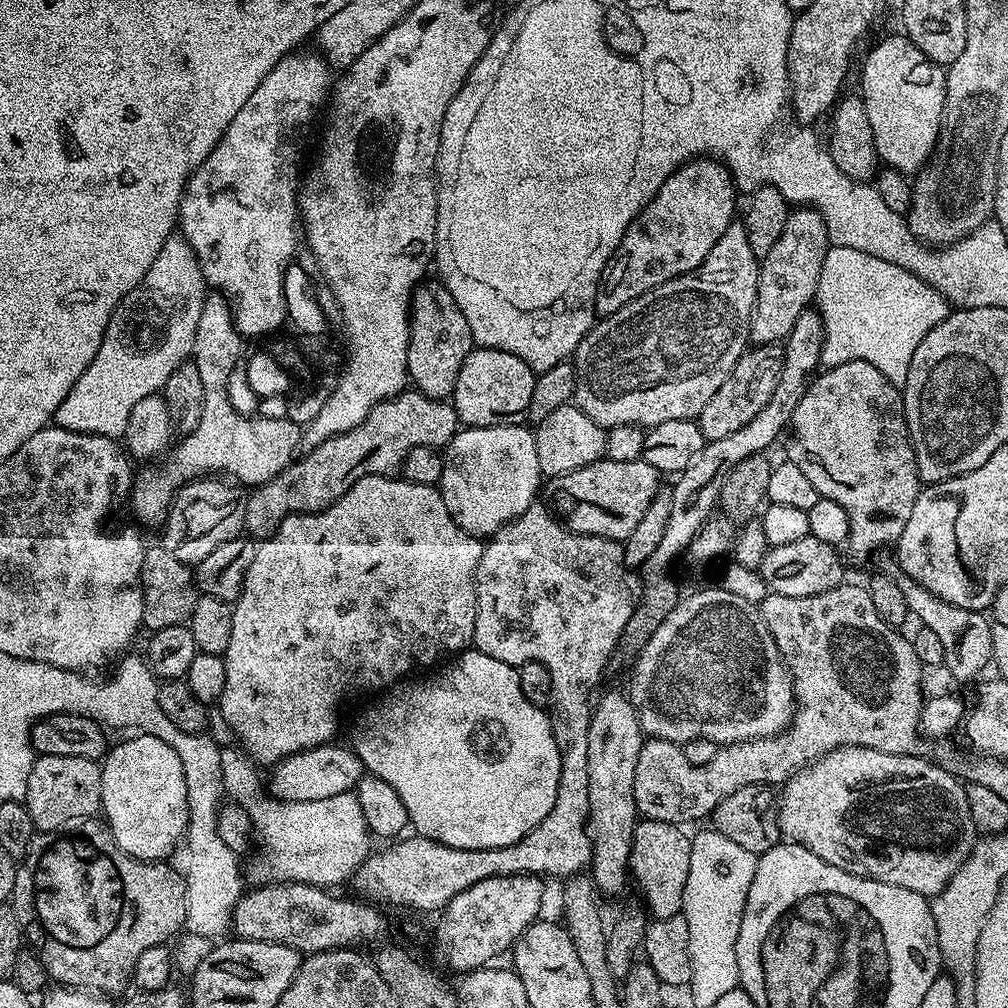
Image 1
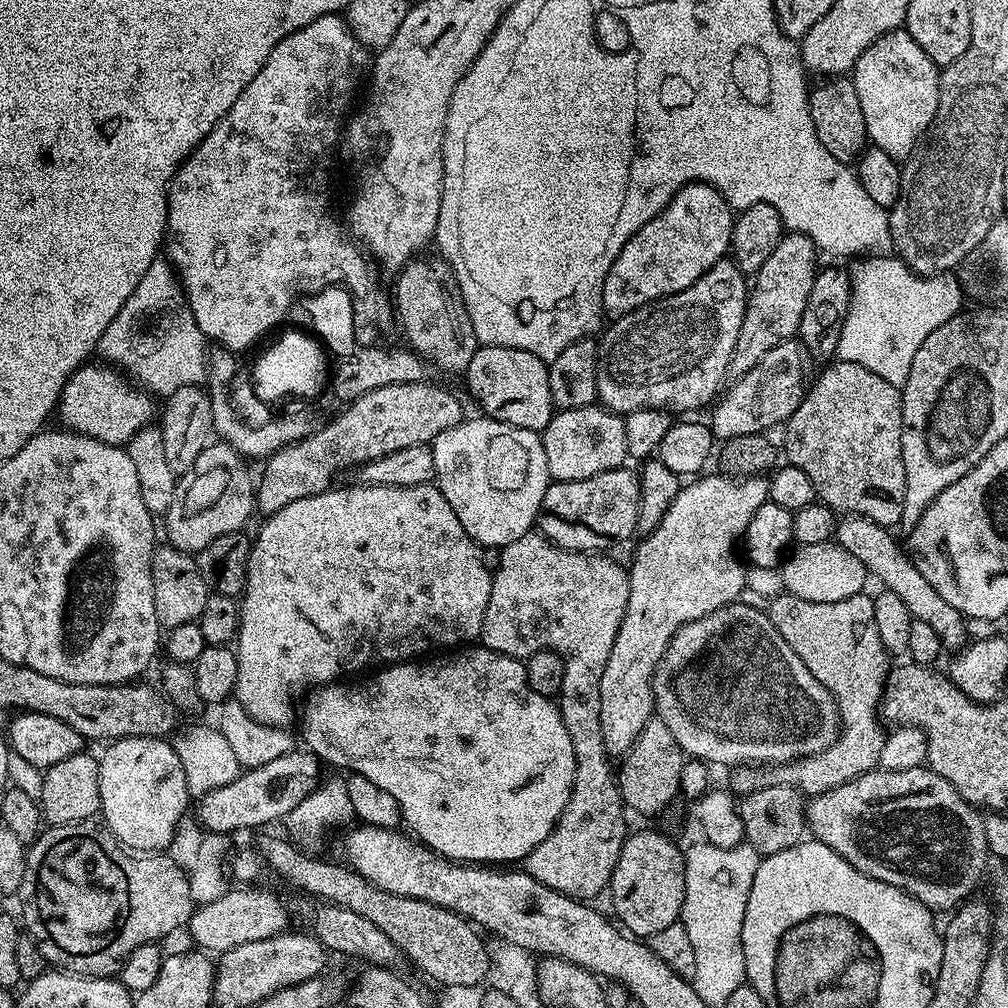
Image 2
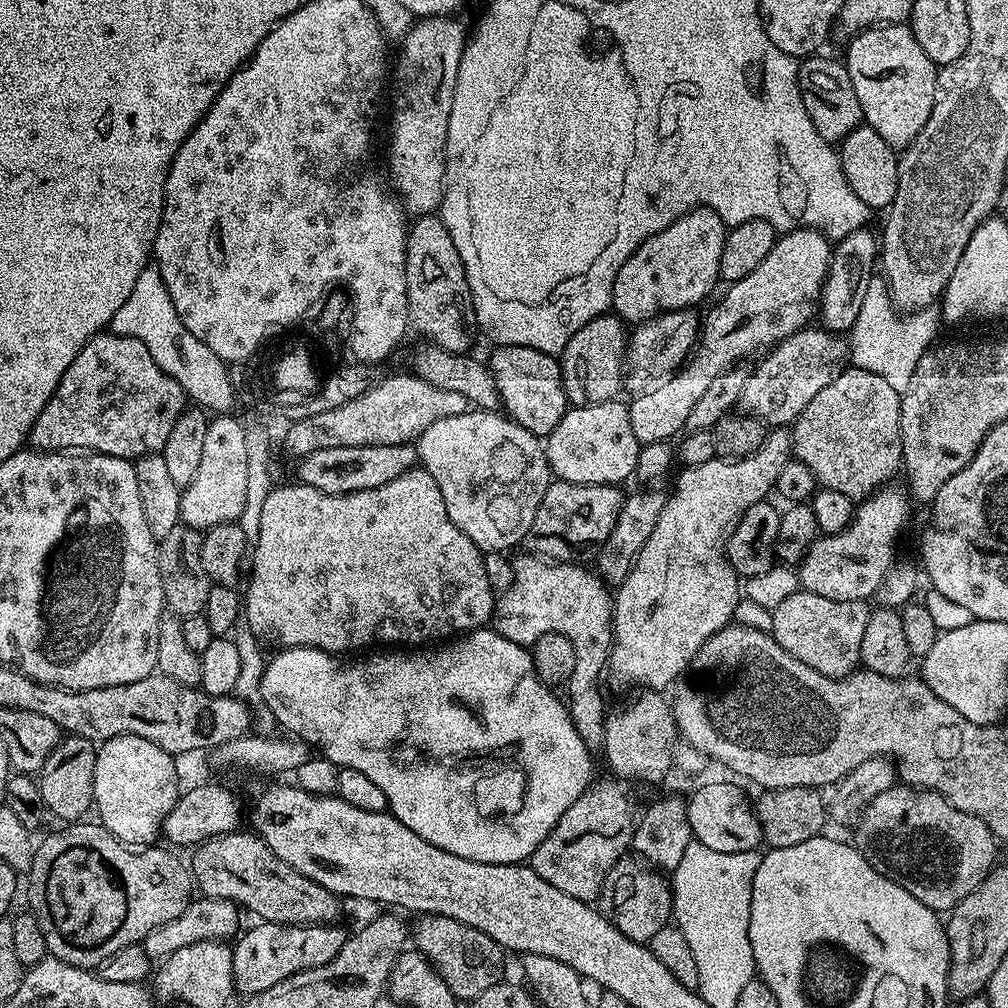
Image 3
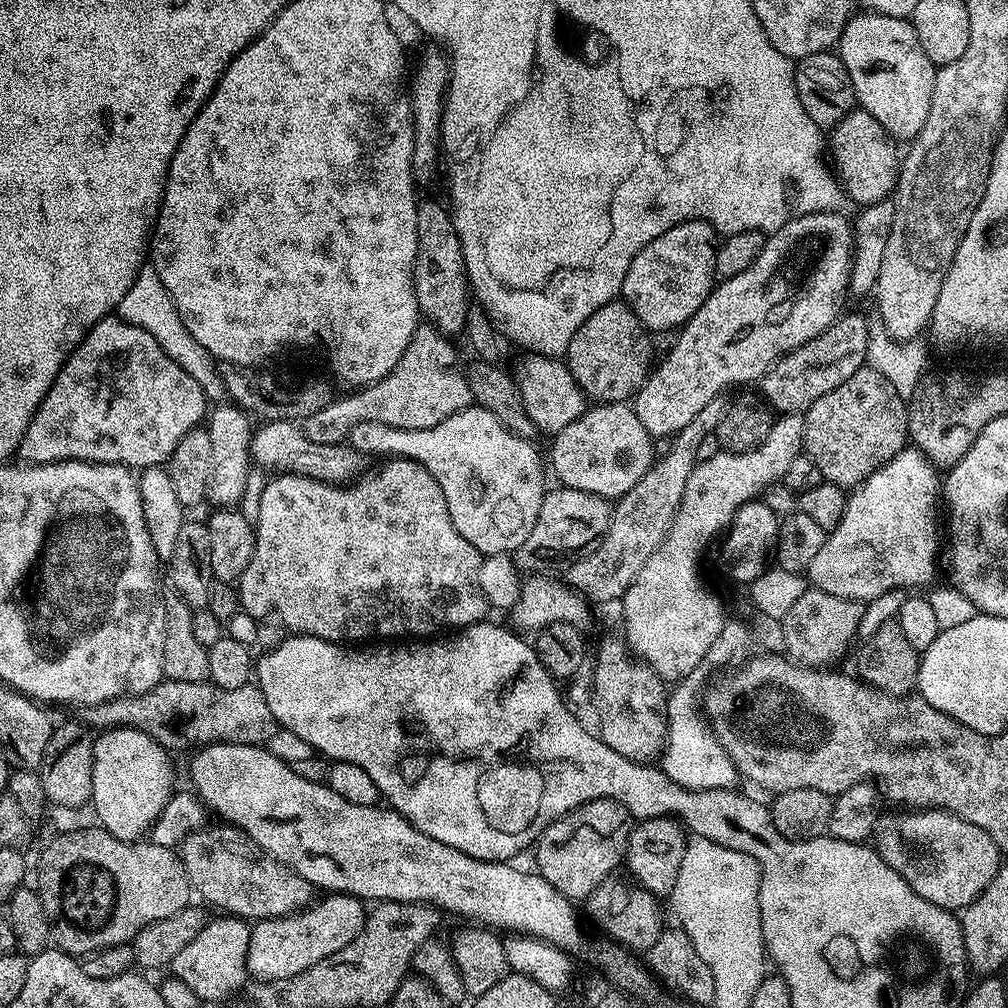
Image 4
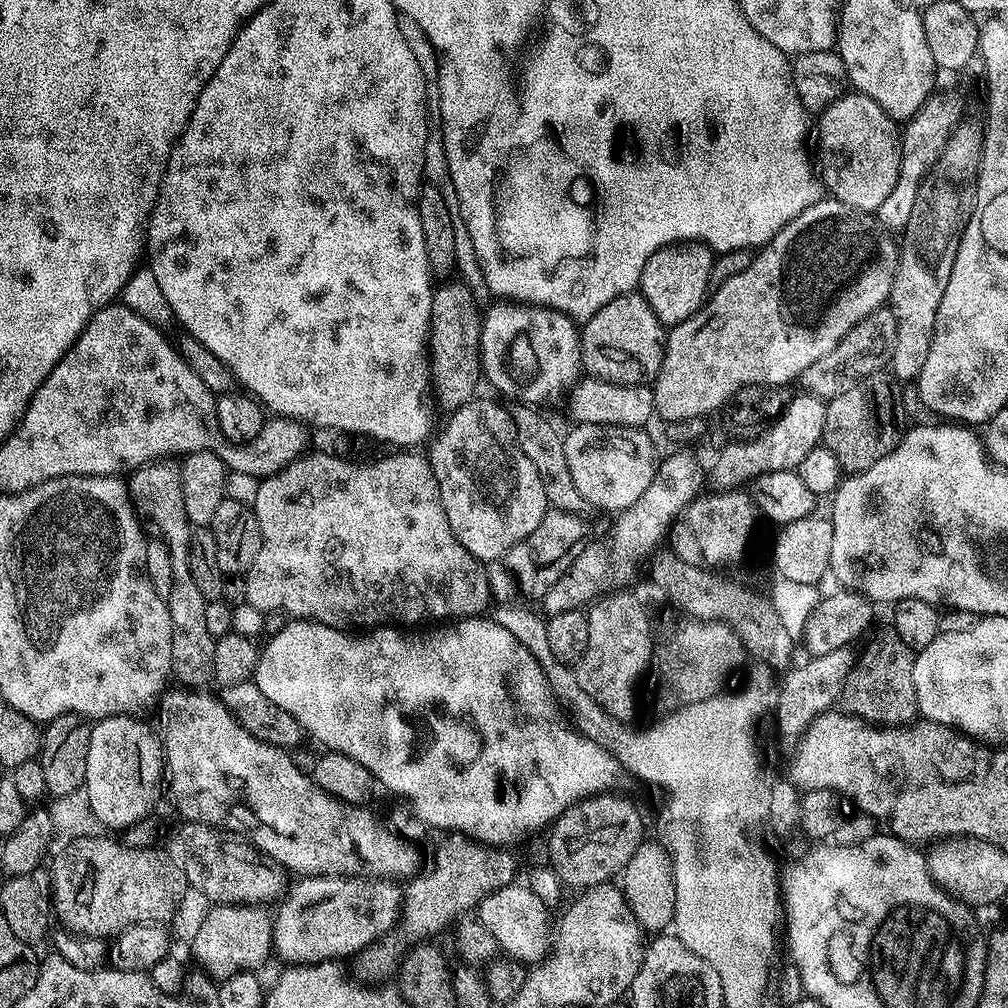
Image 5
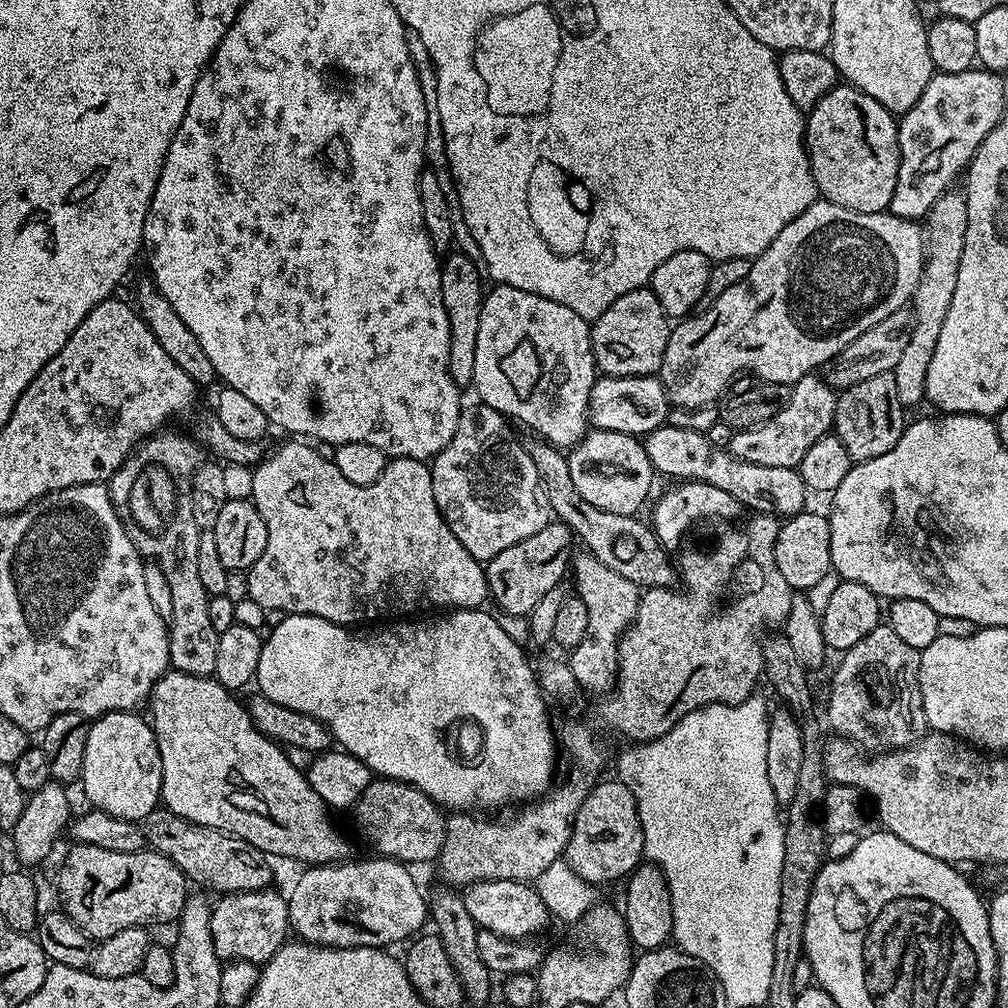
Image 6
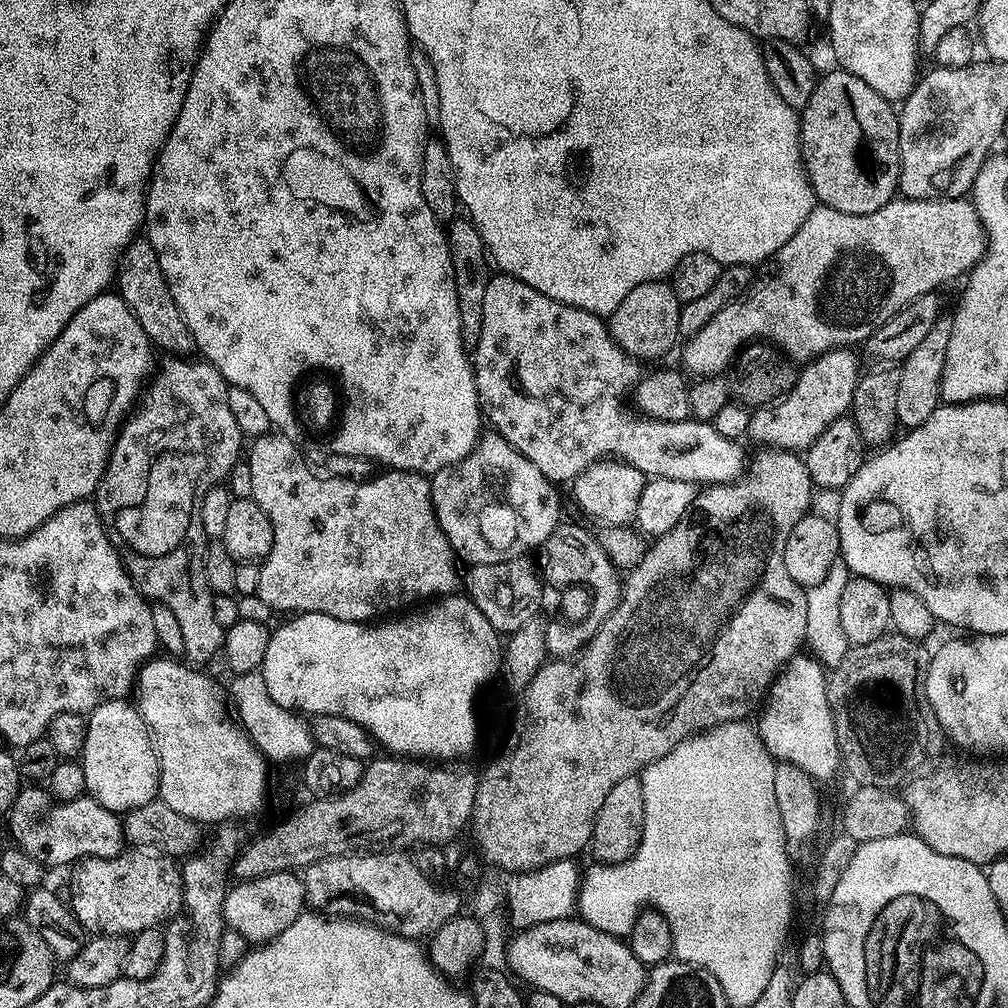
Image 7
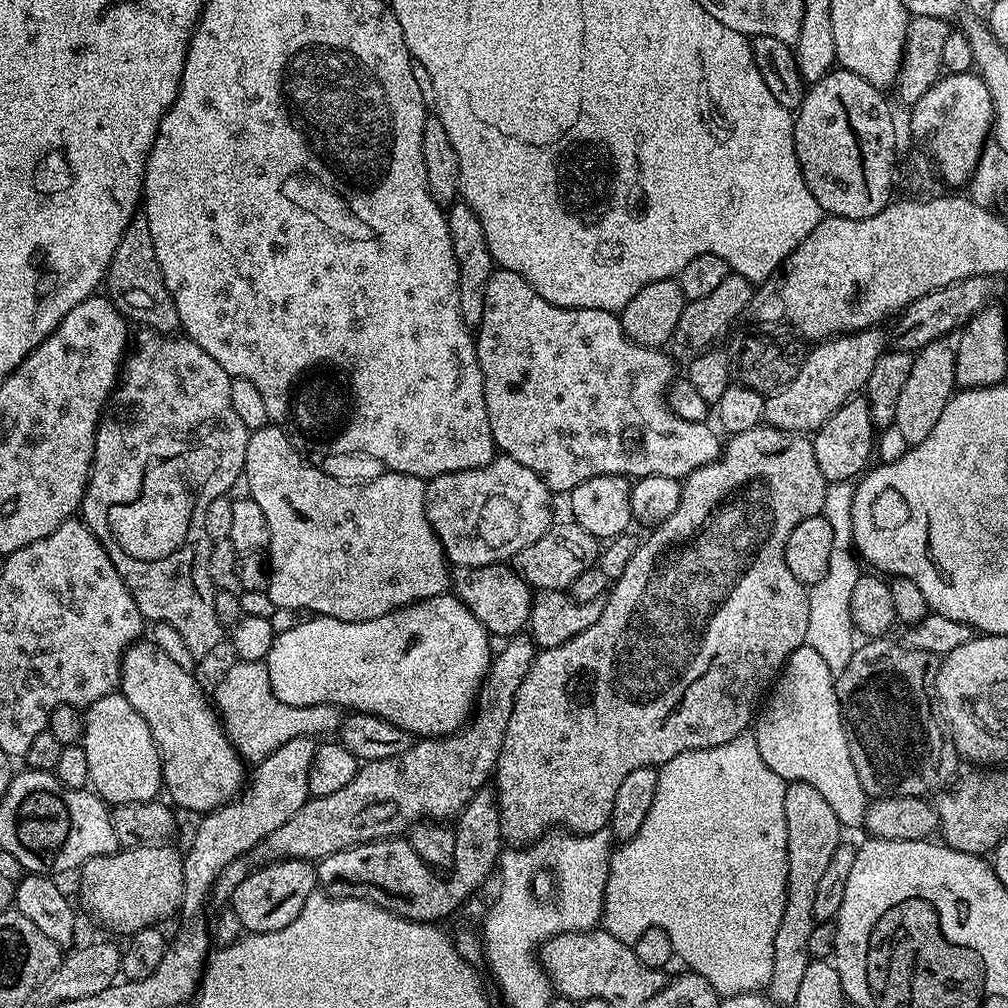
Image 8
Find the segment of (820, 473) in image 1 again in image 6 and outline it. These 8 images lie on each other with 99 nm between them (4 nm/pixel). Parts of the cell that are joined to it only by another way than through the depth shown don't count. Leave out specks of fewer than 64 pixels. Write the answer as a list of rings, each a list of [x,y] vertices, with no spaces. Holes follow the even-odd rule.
[[[883,372],[866,382],[843,389],[836,398],[836,422],[834,434],[846,446],[853,462],[878,458],[886,450],[894,450],[898,438],[906,427],[905,405],[898,398],[892,372]]]

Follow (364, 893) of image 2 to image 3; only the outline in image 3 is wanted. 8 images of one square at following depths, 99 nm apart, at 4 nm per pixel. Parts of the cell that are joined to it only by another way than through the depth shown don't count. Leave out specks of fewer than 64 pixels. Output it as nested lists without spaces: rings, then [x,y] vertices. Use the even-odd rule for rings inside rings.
[[[424,914],[417,920],[420,921],[416,928],[414,924],[410,932],[411,943],[415,951],[421,952],[438,970],[457,1001],[467,1002],[478,998],[478,994],[490,990],[490,986],[501,983],[506,972],[506,952],[498,942],[494,942],[494,938],[490,938],[490,934],[482,934],[482,930],[466,926],[466,922],[445,916]]]

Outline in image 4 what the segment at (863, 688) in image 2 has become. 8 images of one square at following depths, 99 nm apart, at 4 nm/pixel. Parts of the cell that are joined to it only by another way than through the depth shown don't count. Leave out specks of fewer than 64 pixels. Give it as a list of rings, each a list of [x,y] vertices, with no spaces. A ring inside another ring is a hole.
[[[809,587],[782,619],[787,655],[804,666],[831,665],[828,663],[838,659],[847,650],[848,643],[857,639],[858,622],[862,622],[863,613],[864,604],[859,600],[838,598]]]

